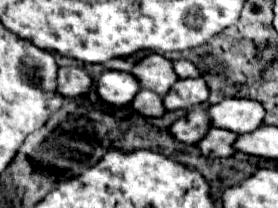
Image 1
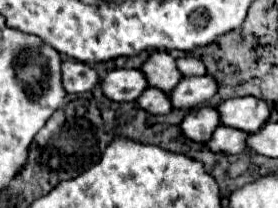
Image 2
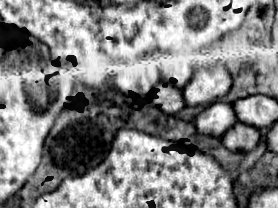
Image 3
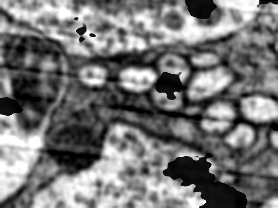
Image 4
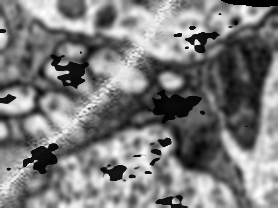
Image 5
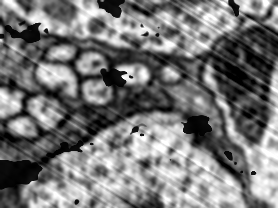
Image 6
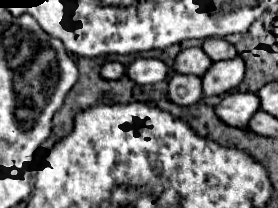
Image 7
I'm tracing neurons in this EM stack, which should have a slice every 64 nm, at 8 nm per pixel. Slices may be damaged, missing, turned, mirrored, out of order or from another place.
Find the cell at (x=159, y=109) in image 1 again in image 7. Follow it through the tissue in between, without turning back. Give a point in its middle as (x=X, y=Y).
(x=195, y=90)

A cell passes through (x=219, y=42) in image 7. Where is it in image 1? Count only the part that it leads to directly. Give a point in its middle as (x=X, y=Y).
(x=185, y=69)

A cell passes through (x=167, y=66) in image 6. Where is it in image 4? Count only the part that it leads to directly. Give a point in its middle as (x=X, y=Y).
(x=94, y=76)

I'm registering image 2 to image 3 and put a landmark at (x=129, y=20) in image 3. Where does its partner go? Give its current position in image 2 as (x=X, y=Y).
(x=135, y=19)

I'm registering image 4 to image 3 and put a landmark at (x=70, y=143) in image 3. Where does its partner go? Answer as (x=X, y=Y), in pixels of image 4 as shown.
(x=64, y=144)

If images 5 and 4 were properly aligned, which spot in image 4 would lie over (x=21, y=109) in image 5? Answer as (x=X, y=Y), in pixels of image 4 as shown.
(x=262, y=115)

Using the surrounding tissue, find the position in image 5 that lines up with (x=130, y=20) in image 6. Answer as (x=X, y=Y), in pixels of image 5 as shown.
(x=137, y=15)

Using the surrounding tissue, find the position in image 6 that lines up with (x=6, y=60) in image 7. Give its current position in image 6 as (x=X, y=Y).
(x=271, y=60)

